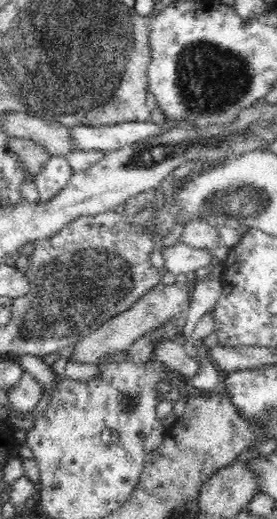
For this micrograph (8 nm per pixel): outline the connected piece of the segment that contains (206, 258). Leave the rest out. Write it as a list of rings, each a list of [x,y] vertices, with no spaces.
[[[181,242],[165,248],[163,259],[165,259],[164,272],[169,271],[175,277],[179,274],[192,277],[199,268],[214,263],[212,251],[209,251],[209,249],[186,247]]]

